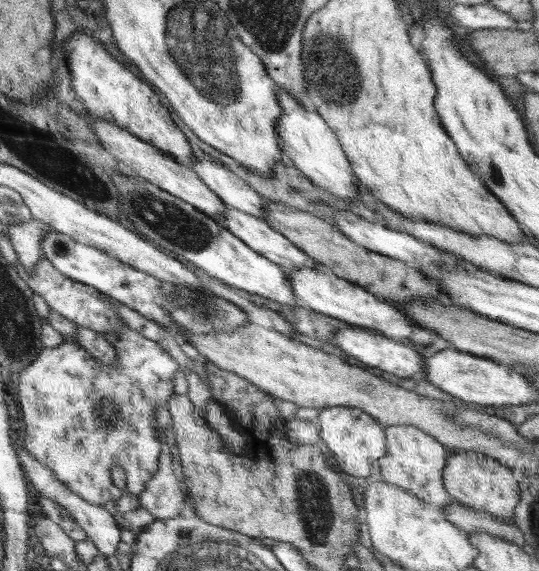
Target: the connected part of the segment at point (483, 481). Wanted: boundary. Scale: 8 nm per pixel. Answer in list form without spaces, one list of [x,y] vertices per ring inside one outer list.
[[[473,450],[448,451],[442,478],[444,488],[451,494],[453,501],[471,509],[492,513],[498,520],[513,519],[513,512],[521,497],[519,482],[514,479],[511,468],[491,456]]]

